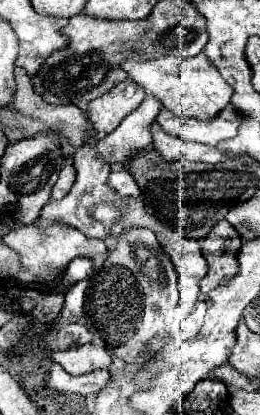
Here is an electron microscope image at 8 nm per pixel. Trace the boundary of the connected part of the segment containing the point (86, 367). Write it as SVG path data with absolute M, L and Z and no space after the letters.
M88 344L72 350L54 350L52 360L70 374L88 374L112 364L112 356L102 344Z

